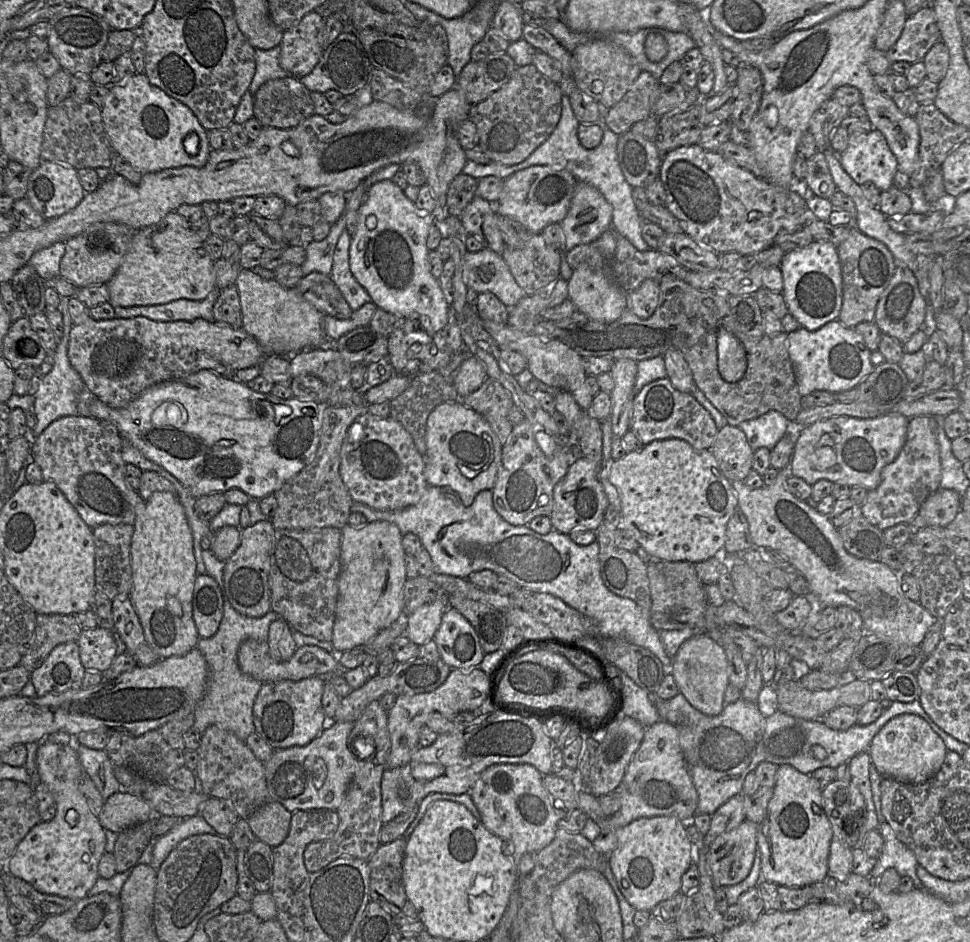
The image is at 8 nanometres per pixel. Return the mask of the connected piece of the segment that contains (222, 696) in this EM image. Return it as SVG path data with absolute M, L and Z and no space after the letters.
M202 550L202 558L206 574L215 579L223 593L224 612L216 634L211 638L200 638L196 645L207 662L209 675L205 694L194 710L195 722L192 728L202 734L209 726L216 725L246 742L248 736L255 732L253 707L263 683L241 671L237 661L238 649L241 643L247 639L267 642L269 626L280 616L272 609L260 618L246 617L237 612L225 594L225 562L219 560L211 550Z

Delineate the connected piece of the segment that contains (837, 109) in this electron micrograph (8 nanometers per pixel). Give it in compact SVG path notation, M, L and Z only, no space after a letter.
M829 99L814 112L809 122L808 132L815 139L817 151L824 152L830 148L831 135L849 116L849 107L835 99Z

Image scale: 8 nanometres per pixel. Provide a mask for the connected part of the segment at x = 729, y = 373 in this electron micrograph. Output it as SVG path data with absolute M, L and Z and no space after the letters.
M726 329L717 335L717 364L721 377L726 382L737 382L745 373L747 360L742 342Z

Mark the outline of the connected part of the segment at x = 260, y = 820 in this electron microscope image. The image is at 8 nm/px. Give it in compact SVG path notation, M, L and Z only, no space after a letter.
M269 801L256 809L247 821L256 839L274 848L286 839L292 814L279 802Z

